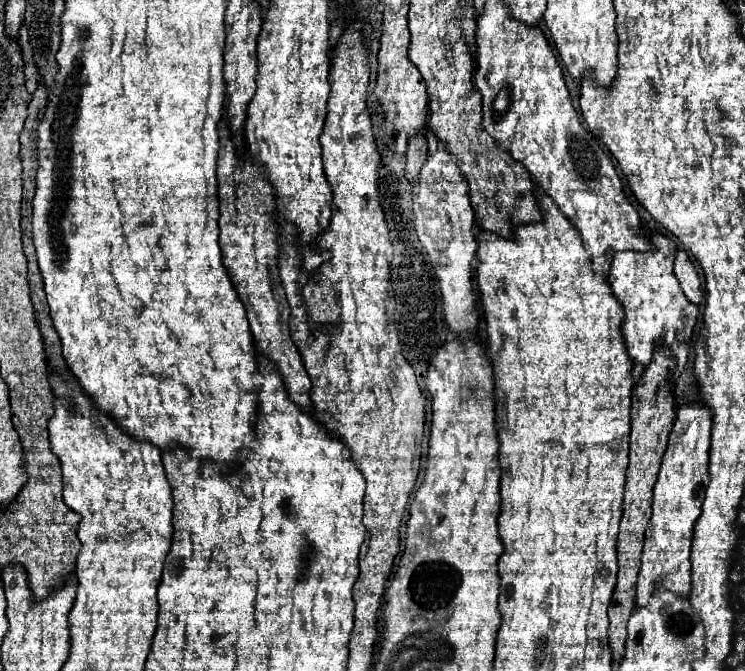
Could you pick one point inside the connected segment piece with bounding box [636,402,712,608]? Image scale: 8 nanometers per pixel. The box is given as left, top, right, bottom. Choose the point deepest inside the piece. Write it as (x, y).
(683, 479)

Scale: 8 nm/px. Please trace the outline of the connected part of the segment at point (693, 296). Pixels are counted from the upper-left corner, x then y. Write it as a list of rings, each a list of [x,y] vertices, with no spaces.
[[[684,250],[674,252],[674,274],[680,280],[680,286],[686,294],[686,298],[692,300],[694,304],[700,304],[700,300],[702,300],[700,278],[698,278],[696,268],[692,266],[692,262]]]

